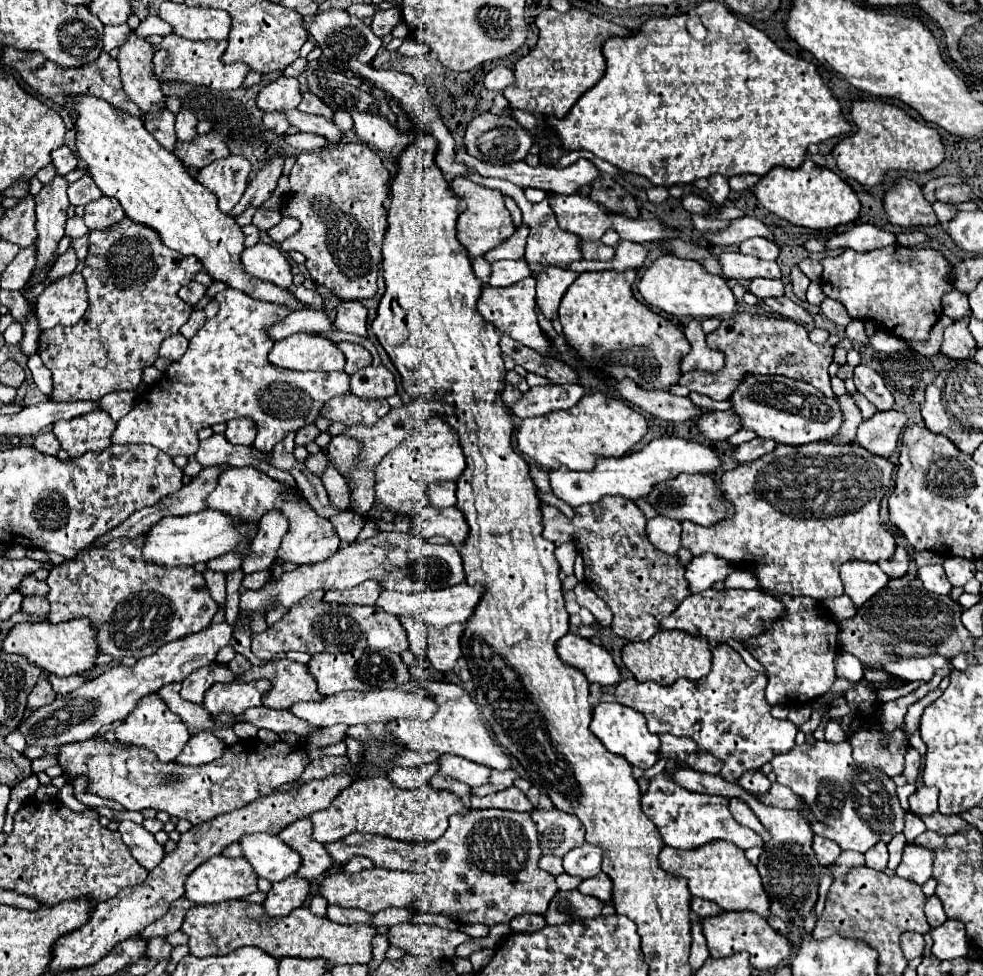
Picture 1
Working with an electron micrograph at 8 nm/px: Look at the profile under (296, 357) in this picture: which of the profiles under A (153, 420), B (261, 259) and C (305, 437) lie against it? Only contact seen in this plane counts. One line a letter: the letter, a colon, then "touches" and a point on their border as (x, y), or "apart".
A: touches (293, 369)
B: apart
C: apart

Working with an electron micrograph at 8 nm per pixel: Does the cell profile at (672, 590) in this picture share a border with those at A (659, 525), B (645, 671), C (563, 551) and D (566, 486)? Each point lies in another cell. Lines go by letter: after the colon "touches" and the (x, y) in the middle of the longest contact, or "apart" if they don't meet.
A: touches (653, 544)
B: touches (644, 640)
C: touches (575, 546)
D: touches (608, 495)

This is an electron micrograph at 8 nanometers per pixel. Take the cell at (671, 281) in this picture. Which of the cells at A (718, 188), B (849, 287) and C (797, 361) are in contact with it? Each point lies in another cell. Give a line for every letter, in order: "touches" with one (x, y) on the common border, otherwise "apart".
A: apart
B: apart
C: touches (729, 315)

